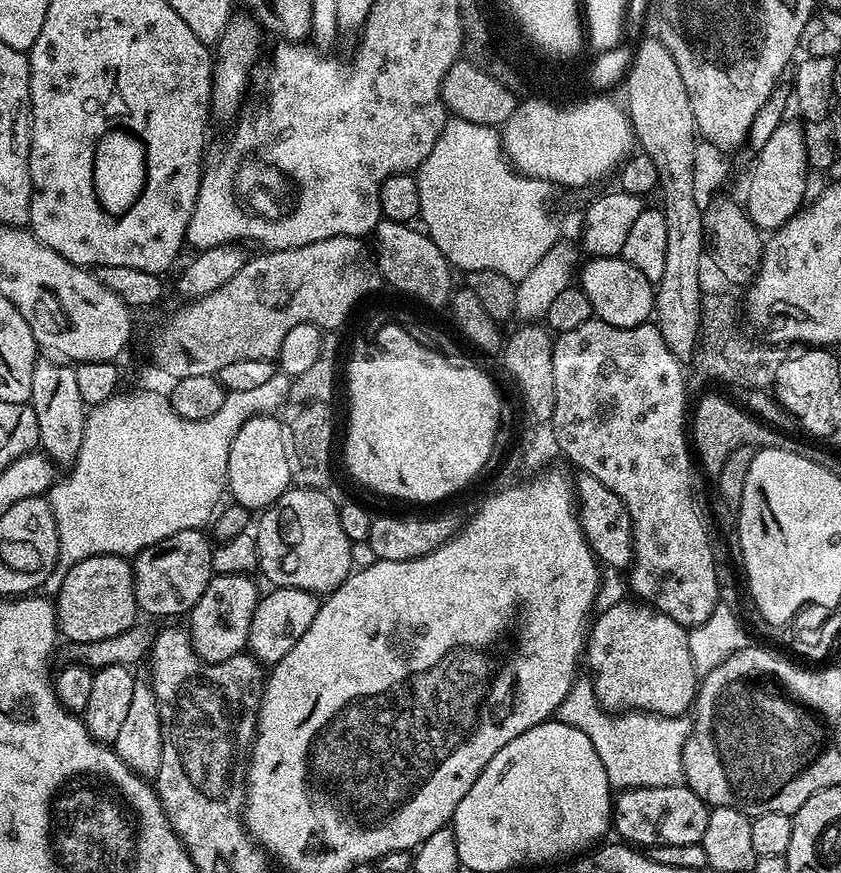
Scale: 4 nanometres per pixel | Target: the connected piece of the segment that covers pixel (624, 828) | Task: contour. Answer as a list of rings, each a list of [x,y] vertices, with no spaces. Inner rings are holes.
[[[684,784],[674,786],[658,786],[657,788],[626,788],[615,797],[612,806],[611,827],[617,832],[619,839],[629,846],[639,846],[651,850],[665,844],[666,846],[686,846],[698,844],[706,834],[706,818],[710,808],[698,794],[694,794]]]

